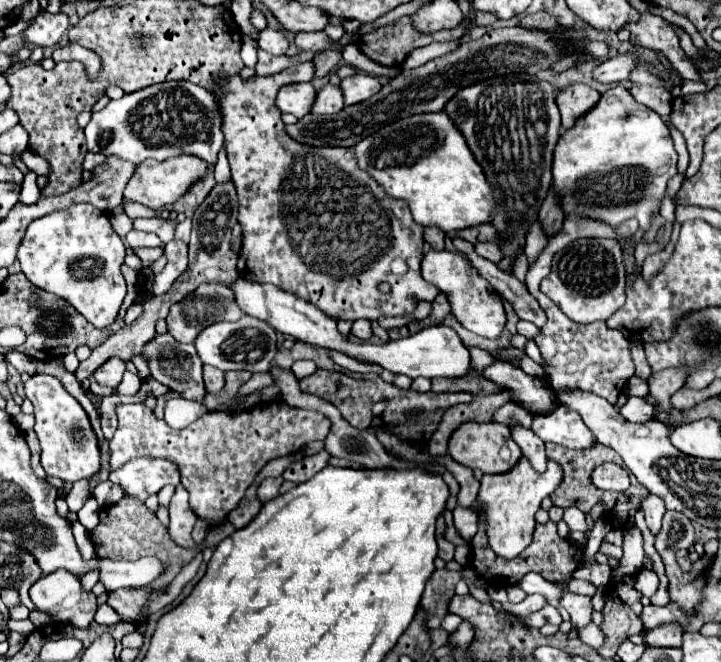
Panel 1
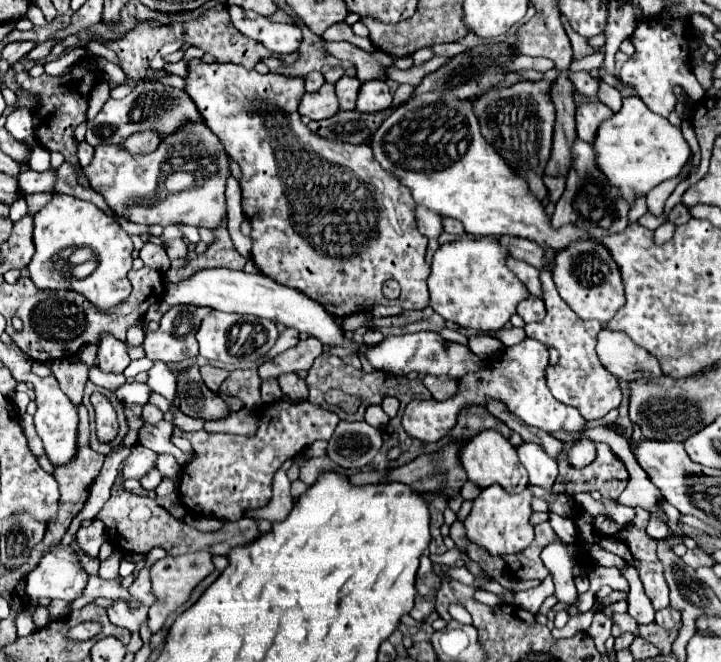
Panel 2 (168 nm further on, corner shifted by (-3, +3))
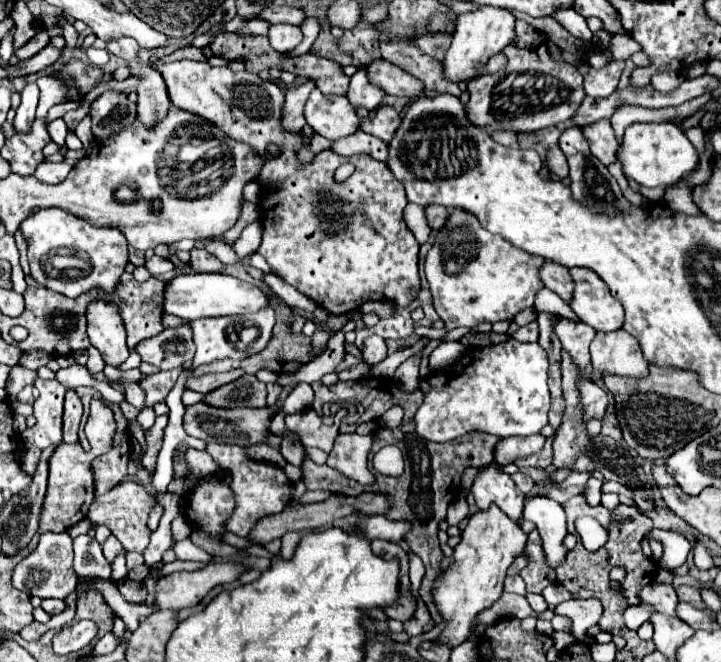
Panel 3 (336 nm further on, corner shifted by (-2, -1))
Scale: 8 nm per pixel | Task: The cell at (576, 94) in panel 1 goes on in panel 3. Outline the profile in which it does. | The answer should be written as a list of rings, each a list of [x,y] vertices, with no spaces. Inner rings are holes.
[[[602,120],[602,122],[594,122],[594,126],[584,126],[582,134],[588,140],[590,152],[602,162],[602,164],[612,164],[616,160],[616,136],[614,130],[610,126],[610,120]]]

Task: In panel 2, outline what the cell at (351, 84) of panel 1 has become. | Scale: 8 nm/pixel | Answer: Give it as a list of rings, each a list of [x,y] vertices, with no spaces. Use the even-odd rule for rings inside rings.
[[[365,82],[361,86],[359,92],[359,100],[357,100],[357,110],[359,112],[383,112],[387,108],[391,108],[393,104],[393,96],[387,88],[385,82]]]

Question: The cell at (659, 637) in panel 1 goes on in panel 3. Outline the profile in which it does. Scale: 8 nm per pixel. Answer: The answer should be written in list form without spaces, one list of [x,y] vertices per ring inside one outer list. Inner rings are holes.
[[[650,584],[642,590],[642,594],[638,594],[638,598],[642,598],[642,602],[652,604],[656,608],[656,612],[666,614],[666,616],[676,616],[676,606],[678,606],[678,598],[672,586],[660,586],[660,584]]]

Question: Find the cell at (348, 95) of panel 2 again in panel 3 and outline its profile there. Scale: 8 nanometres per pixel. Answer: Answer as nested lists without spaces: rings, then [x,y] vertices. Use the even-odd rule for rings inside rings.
[[[358,70],[352,78],[350,78],[350,86],[348,86],[348,94],[346,94],[348,102],[358,108],[368,108],[368,110],[374,110],[382,98],[384,98],[384,92],[378,88],[378,86],[372,86],[366,78],[366,70]]]

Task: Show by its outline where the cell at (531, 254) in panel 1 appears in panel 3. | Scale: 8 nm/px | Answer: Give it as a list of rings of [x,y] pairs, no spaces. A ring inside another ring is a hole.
[[[558,146],[548,148],[548,156],[546,156],[546,166],[552,174],[556,174],[558,178],[566,178],[568,176],[568,162],[562,154],[562,150]]]

